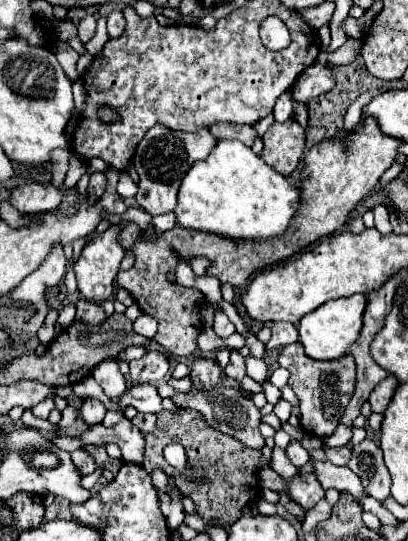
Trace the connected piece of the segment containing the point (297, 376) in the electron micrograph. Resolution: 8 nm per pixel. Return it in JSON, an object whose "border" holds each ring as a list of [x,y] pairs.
{"border":[[[299,342],[283,346],[277,358],[277,364],[291,372],[289,386],[299,398],[301,408],[301,428],[307,434],[315,434],[319,438],[329,438],[339,424],[345,406],[349,404],[355,390],[355,360],[351,352],[345,352],[337,360],[311,360]]]}

